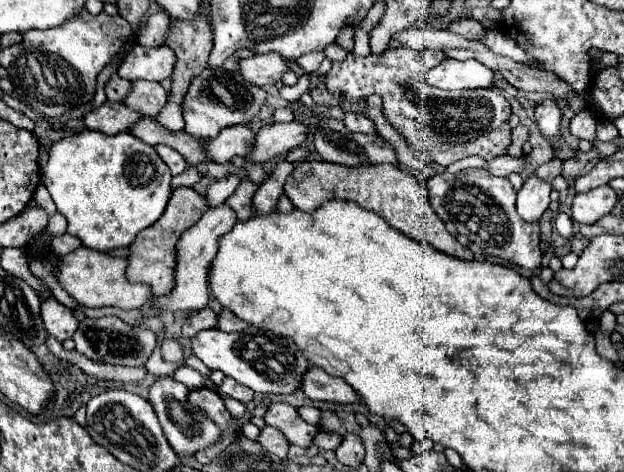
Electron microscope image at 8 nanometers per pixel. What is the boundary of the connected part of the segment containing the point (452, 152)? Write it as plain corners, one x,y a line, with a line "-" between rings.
394,48
380,56
356,56
348,54
346,60
334,62
330,72
324,76
324,84
332,96
344,98
348,102
366,102
368,96
376,94
382,98
382,114
392,124
392,128
404,136
410,148
416,152
436,158
438,150
444,150
442,166
450,166
466,156
480,156
484,160
494,160
506,154
510,146
510,126
508,118
512,114
508,100
496,90
472,92
470,96
444,92
426,84
424,74
438,62
444,62
444,52
434,50
412,50

